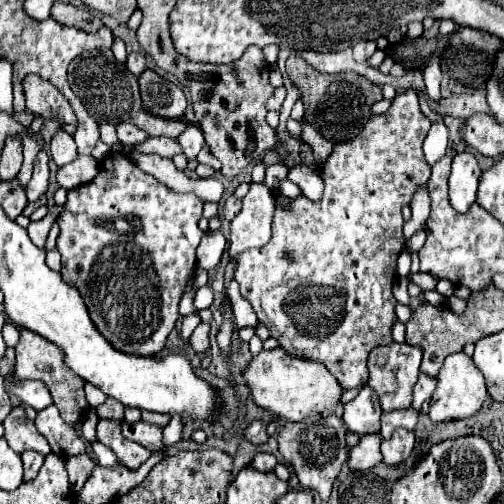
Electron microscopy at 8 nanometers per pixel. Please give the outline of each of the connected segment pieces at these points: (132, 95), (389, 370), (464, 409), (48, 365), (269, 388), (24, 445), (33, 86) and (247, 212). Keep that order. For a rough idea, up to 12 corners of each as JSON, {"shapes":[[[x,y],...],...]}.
{"shapes":[[[110,48],[76,56],[68,82],[96,122],[178,138],[182,120],[142,108],[138,78]],[[422,350],[370,352],[368,386],[384,412],[410,408]],[[450,354],[430,400],[434,422],[470,418],[488,392],[472,358]],[[20,330],[15,380],[40,380],[66,424],[82,420],[84,380],[52,342]],[[262,350],[244,376],[280,420],[334,412],[344,388],[320,362]],[[22,406],[2,424],[4,438],[16,454],[36,450],[50,454],[46,438],[36,430]],[[40,76],[24,78],[26,108],[78,124],[70,102]],[[250,182],[230,222],[230,254],[270,240],[272,192]]]}

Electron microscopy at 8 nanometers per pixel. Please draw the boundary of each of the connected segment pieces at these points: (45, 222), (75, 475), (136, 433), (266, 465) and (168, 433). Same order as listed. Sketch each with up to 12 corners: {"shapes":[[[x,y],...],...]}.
{"shapes":[[[54,205],[42,220],[30,222],[30,240],[46,248],[52,222],[63,206]],[[88,454],[68,458],[68,476],[78,494],[96,462]],[[122,422],[122,434],[152,452],[160,444],[160,428]],[[256,454],[252,466],[260,472],[272,472],[278,460],[272,454]],[[172,418],[162,430],[164,446],[172,446],[180,440],[182,422]]]}

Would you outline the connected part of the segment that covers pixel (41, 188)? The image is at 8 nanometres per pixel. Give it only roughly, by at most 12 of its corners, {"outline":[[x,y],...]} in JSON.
{"outline":[[42,150],[34,162],[34,176],[26,188],[30,202],[46,194],[48,154]]}

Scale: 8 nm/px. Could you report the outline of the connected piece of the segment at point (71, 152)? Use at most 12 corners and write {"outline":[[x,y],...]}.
{"outline":[[62,130],[50,144],[58,168],[78,158],[74,138]]}

